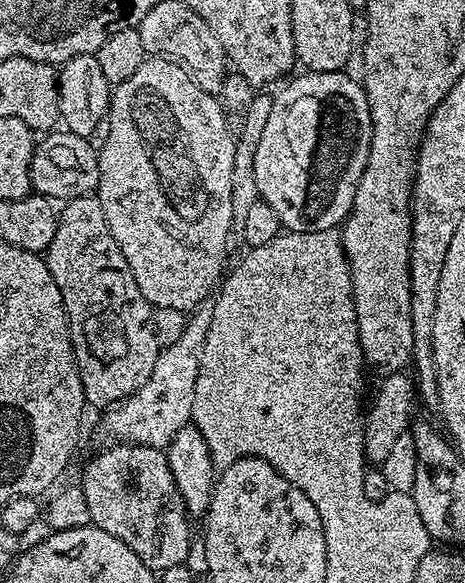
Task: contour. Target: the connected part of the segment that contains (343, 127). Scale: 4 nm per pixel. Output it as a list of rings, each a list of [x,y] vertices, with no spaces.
[[[337,70],[320,74],[303,72],[300,78],[294,78],[279,95],[274,95],[265,132],[261,132],[261,144],[257,144],[257,161],[253,164],[257,192],[261,201],[277,212],[277,220],[284,231],[334,230],[351,213],[357,184],[369,160],[373,124],[367,92],[358,77],[350,78],[347,72]]]

